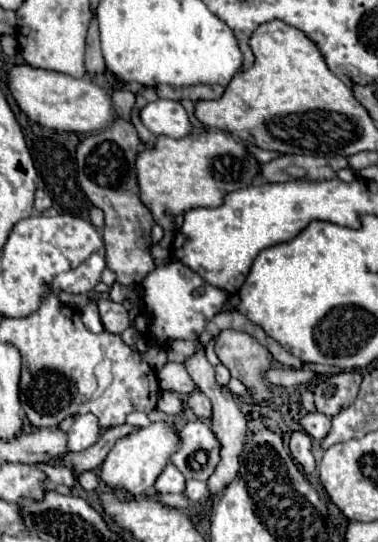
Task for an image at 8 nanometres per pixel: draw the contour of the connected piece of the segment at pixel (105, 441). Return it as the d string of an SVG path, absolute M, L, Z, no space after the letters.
M117 425L117 427L109 427L99 439L95 445L91 445L89 449L85 451L79 451L79 453L73 453L73 451L67 451L65 455L57 457L55 461L47 461L47 465L59 465L59 467L69 467L73 469L75 473L83 473L83 471L95 471L99 469L99 465L105 461L107 453L111 451L111 447L115 445L117 439L121 439L123 435L129 435L133 429L137 427L131 427L131 425Z

